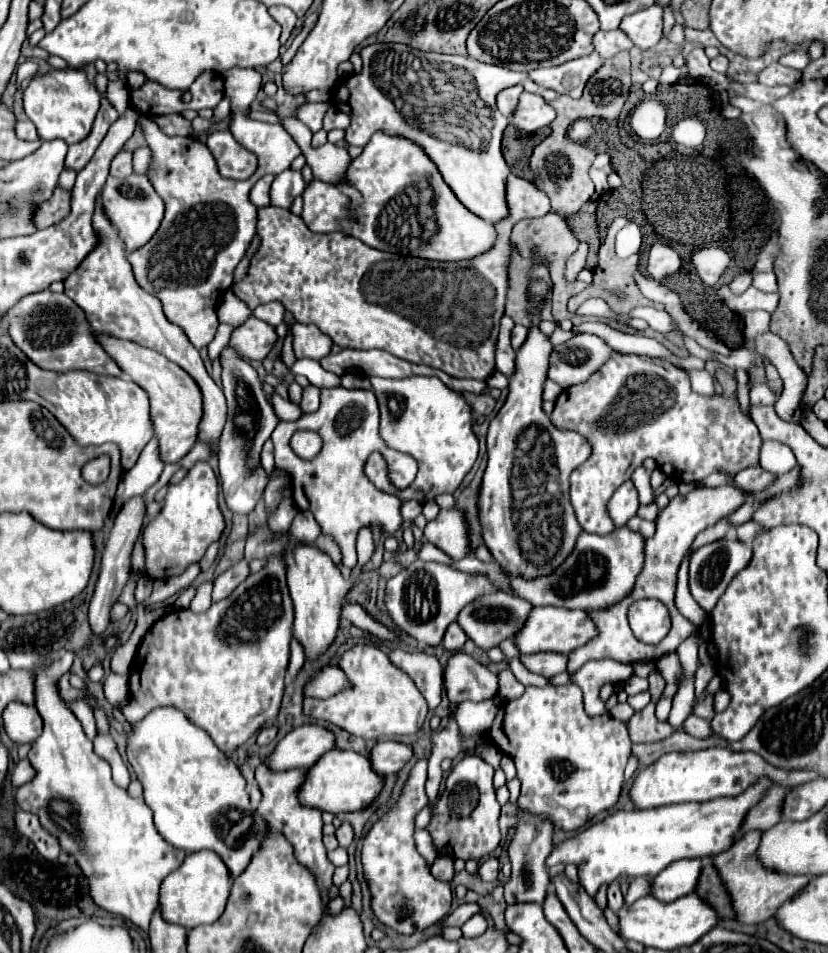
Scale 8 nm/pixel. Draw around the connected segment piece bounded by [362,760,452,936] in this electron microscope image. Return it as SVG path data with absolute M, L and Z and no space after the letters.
M418 760L406 782L402 798L388 816L380 818L372 826L362 846L362 864L364 874L370 882L374 914L382 924L406 936L440 922L450 912L452 904L452 884L436 880L430 874L430 868L426 866L424 858L416 852L412 840L414 816L428 804L424 784L426 784L426 760Z

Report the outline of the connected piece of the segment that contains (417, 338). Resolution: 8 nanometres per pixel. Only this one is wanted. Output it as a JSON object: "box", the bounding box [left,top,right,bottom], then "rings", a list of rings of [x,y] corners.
{"box":[234,174,550,380],"rings":[[[510,174],[508,178],[508,190],[506,190],[506,202],[510,206],[510,214],[508,218],[504,218],[502,222],[496,224],[496,232],[498,232],[498,240],[494,244],[494,248],[474,260],[466,260],[466,262],[432,262],[432,260],[422,260],[422,258],[412,258],[412,256],[398,256],[398,254],[390,254],[390,252],[380,252],[374,250],[370,246],[366,246],[364,242],[344,236],[342,232],[332,232],[332,234],[314,234],[308,230],[308,226],[304,224],[304,220],[300,216],[294,216],[290,210],[282,210],[282,208],[274,208],[274,206],[266,206],[258,210],[258,234],[262,238],[262,246],[256,252],[256,256],[250,262],[250,270],[248,276],[238,282],[234,286],[234,294],[244,300],[248,304],[250,310],[254,310],[260,304],[268,304],[272,300],[278,300],[286,306],[288,312],[292,312],[296,322],[302,324],[314,324],[318,326],[326,336],[330,336],[330,340],[334,344],[338,344],[340,348],[356,348],[356,350],[386,350],[402,360],[414,362],[414,364],[426,364],[432,368],[438,368],[454,378],[472,378],[472,380],[488,380],[488,376],[492,376],[492,372],[496,370],[494,364],[494,350],[496,350],[496,340],[498,340],[498,328],[500,328],[500,318],[504,314],[504,300],[506,300],[506,290],[508,290],[508,280],[506,280],[506,264],[510,264],[510,256],[512,256],[512,244],[510,244],[510,230],[516,222],[520,222],[524,216],[544,216],[550,212],[550,200],[544,194],[544,190],[538,190],[532,182],[518,178],[514,174]]]}

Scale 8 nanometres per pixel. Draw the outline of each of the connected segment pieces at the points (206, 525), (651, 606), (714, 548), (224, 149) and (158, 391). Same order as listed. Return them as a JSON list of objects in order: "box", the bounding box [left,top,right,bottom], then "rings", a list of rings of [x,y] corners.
[{"box":[142,462,226,578],"rings":[[[196,462],[182,482],[170,486],[162,512],[142,532],[142,544],[146,548],[146,570],[150,578],[182,574],[190,564],[200,562],[212,542],[220,540],[226,522],[218,506],[218,494],[218,478],[208,462]]]},{"box":[630,600,670,644],"rings":[[[638,600],[630,608],[630,626],[638,640],[658,644],[670,630],[670,616],[656,600]]]},{"box":[690,540,752,612],"rings":[[[718,540],[714,544],[706,544],[704,548],[696,550],[692,554],[692,560],[690,560],[690,592],[692,592],[694,600],[706,612],[710,612],[716,606],[716,602],[720,600],[720,596],[724,594],[730,580],[742,568],[748,566],[750,558],[752,558],[752,548],[748,544],[738,542],[738,540]]]},{"box":[207,131,258,180],"rings":[[[217,131],[207,139],[207,146],[216,158],[218,172],[224,178],[246,180],[254,174],[258,160],[252,152],[242,148],[229,131]]]},{"box":[98,336,202,464],"rings":[[[98,336],[104,350],[118,362],[122,372],[140,384],[150,396],[150,410],[152,410],[152,424],[154,432],[160,440],[160,458],[166,464],[182,460],[190,448],[198,440],[198,424],[202,420],[202,392],[194,378],[186,374],[186,370],[178,368],[178,364],[166,360],[162,354],[138,346],[130,340],[118,340],[112,336]]]}]

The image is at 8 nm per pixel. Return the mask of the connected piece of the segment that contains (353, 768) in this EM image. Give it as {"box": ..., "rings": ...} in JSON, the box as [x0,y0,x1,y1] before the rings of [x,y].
{"box":[298,748,384,814],"rings":[[[334,748],[308,770],[306,784],[302,784],[302,790],[298,792],[298,796],[302,804],[338,814],[338,812],[356,812],[356,810],[368,808],[380,796],[382,788],[384,788],[384,776],[374,772],[366,756],[352,750]]]}

